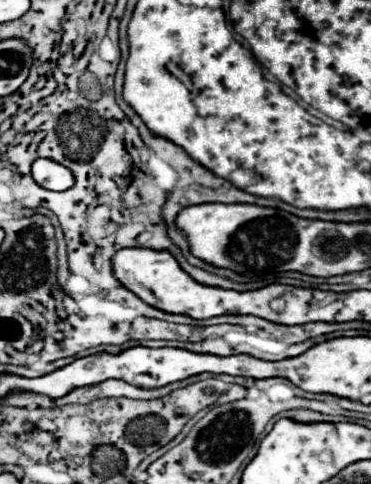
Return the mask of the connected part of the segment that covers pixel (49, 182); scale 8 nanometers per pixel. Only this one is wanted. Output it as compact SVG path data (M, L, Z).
M37 159L31 173L41 187L51 191L65 191L75 183L75 175L71 173L71 169L53 159Z

